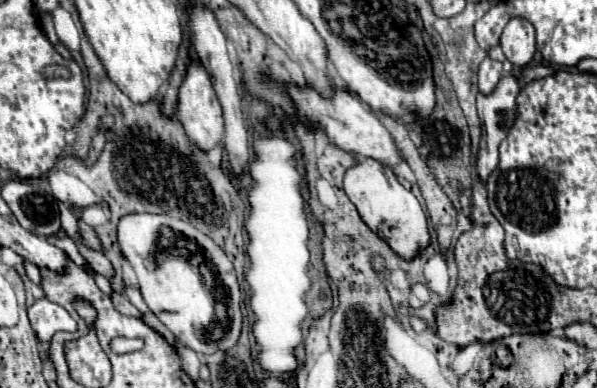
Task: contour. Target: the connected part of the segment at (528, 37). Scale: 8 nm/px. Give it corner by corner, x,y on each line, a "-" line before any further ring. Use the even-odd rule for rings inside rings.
510,19
510,23
506,25
506,29
502,33
500,47
506,55
506,59
514,67
518,67
518,69
526,67
534,59
534,51
536,51
534,25
526,19

